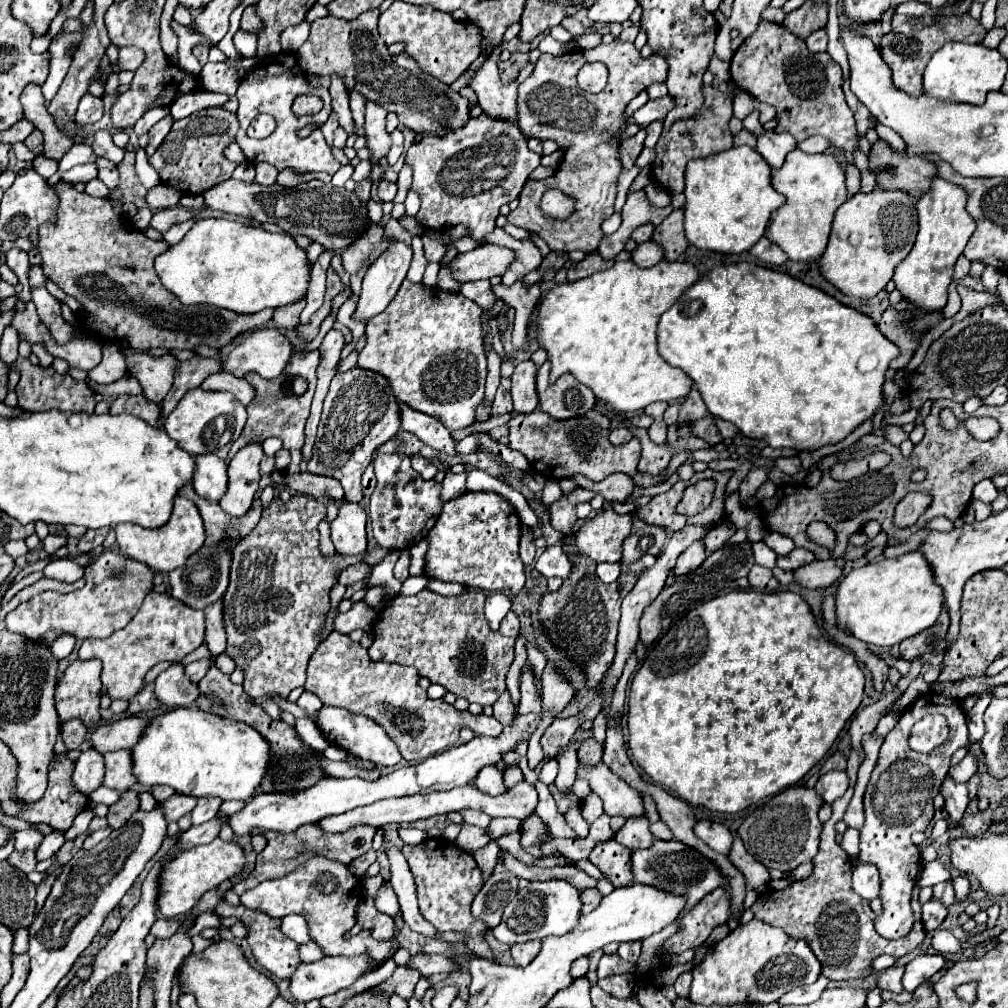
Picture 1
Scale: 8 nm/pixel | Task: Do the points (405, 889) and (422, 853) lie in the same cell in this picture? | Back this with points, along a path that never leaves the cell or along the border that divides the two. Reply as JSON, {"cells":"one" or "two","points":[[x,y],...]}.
{"cells":"two","points":[[401,849],[408,860],[410,871],[414,876],[420,915],[440,932]]}

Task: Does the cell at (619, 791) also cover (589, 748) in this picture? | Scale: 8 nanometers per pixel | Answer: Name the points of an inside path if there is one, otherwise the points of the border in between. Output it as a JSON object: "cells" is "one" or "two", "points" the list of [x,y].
{"cells":"two","points":[[580,765],[585,767],[591,767],[596,766],[602,762]]}

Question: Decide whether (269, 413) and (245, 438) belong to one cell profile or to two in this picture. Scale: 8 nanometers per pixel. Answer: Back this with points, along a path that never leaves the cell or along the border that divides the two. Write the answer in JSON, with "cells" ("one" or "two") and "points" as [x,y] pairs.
{"cells":"one","points":[[259,428]]}

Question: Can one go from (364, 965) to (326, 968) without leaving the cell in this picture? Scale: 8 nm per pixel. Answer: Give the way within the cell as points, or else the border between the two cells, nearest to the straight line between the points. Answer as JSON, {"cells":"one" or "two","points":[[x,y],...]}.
{"cells":"one","points":[[344,971]]}

